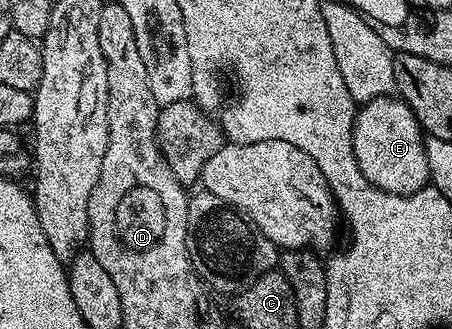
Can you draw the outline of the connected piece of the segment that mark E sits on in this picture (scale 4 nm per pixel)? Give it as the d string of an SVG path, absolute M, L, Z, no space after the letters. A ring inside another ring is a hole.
M381 96L371 98L357 109L354 128L352 129L352 143L354 144L354 156L358 160L358 168L370 184L382 188L386 192L395 194L413 194L421 188L429 185L428 157L424 143L426 135L420 129L420 121L414 116L414 112L404 101L396 96Z

